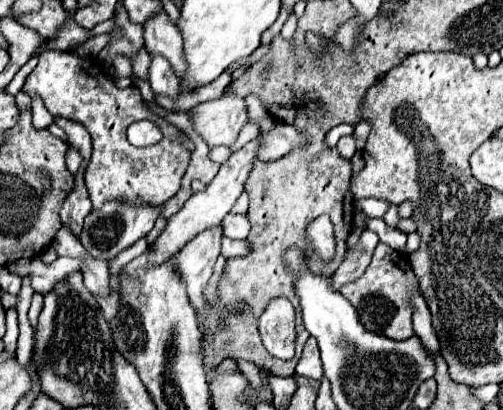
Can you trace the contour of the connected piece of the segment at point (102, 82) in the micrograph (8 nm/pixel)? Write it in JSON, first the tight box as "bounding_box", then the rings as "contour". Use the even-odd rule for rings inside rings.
{"bounding_box":[23,50,191,208],"contour":[[[47,50],[39,56],[35,70],[27,76],[23,90],[29,96],[41,96],[45,108],[53,116],[83,124],[93,138],[93,156],[85,170],[85,184],[93,200],[93,208],[103,206],[111,198],[123,198],[125,202],[151,202],[163,204],[173,198],[181,188],[181,178],[189,166],[191,152],[177,142],[185,132],[163,118],[155,118],[143,104],[143,98],[135,86],[119,90],[107,76],[97,60],[79,58],[71,52]],[[137,120],[151,120],[163,132],[163,140],[155,146],[135,148],[127,142],[127,128]]]}

